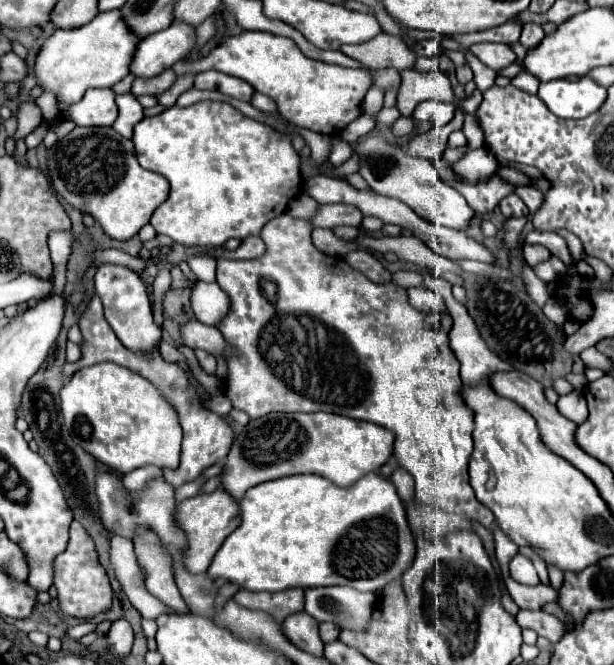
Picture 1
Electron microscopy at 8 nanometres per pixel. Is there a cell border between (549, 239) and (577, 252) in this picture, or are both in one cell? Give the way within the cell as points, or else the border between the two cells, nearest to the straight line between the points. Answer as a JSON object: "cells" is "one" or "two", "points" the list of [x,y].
{"cells":"two","points":[[560,232],[562,233],[563,238],[566,240],[568,247],[570,248],[571,258],[573,261]]}

